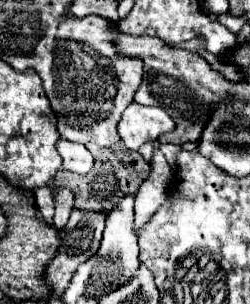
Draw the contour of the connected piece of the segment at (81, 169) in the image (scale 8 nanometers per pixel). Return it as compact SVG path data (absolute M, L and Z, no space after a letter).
M60 138L58 140L58 152L60 152L62 160L64 160L64 168L70 170L70 172L88 174L92 170L92 166L94 166L92 154L82 144Z

